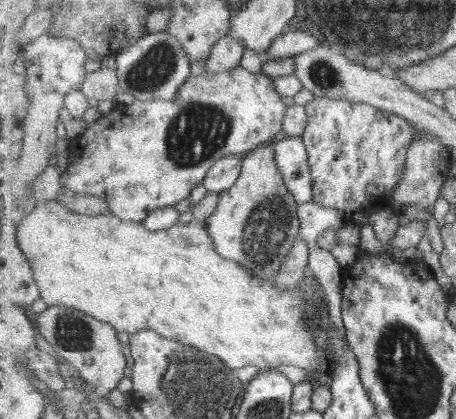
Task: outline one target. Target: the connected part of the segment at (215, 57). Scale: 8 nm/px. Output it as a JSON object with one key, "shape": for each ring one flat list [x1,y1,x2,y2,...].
{"shape":[[224,36,211,51,205,62,205,70,219,73,239,67,243,50,245,50,243,39,239,41,237,37]]}

